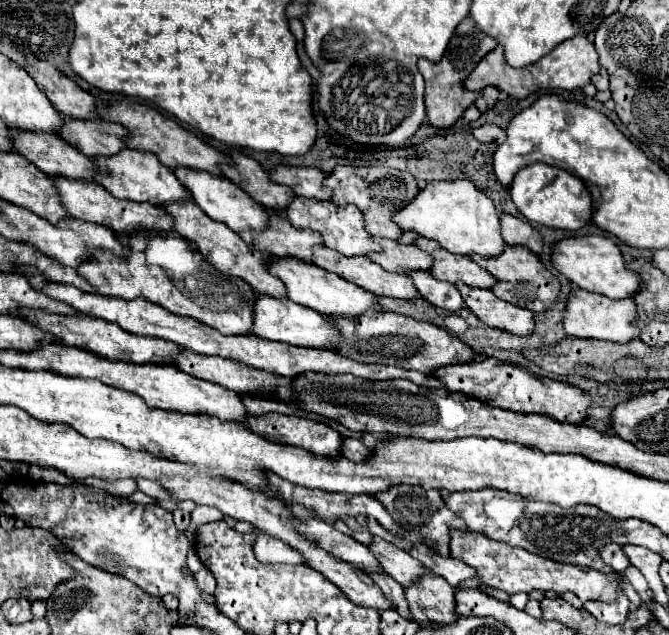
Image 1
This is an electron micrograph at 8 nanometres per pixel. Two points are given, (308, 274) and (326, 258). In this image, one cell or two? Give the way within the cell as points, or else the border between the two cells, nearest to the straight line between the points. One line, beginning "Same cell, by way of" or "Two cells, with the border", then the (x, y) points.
Two cells, with the border (313, 264), (326, 271), (330, 271), (330, 273), (339, 275), (342, 279), (357, 285), (360, 289), (364, 289), (364, 291), (374, 293), (379, 298)

